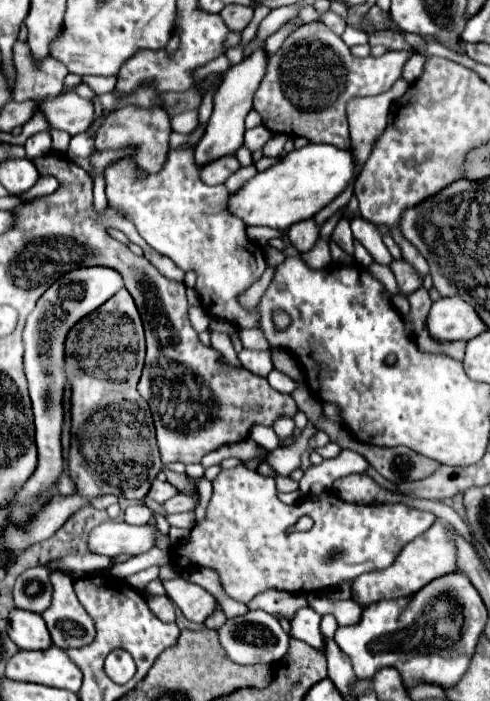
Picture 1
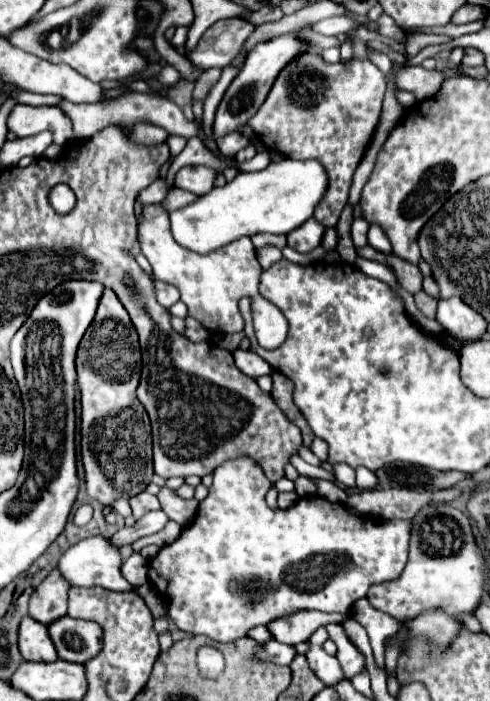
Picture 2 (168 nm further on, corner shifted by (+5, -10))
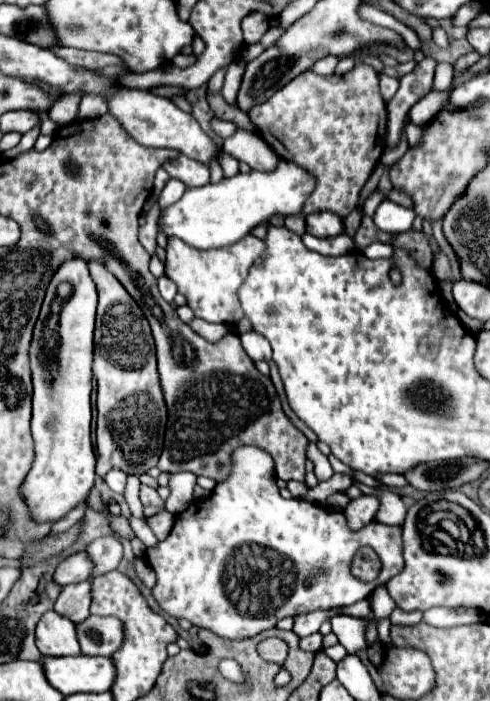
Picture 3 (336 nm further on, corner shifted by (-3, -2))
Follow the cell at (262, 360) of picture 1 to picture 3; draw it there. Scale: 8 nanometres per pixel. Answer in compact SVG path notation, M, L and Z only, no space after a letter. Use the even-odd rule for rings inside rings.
M251 330L251 332L241 334L241 342L243 342L243 348L245 348L245 352L249 354L249 358L251 358L253 362L257 362L257 360L269 362L269 360L271 360L269 340L267 340L265 336L261 336L259 332Z

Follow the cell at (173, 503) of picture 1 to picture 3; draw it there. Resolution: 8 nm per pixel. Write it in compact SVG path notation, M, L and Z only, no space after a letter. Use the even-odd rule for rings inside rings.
M107 536L107 538L97 538L95 542L91 542L87 546L87 554L93 562L93 572L91 578L95 576L103 576L111 570L117 568L121 556L123 556L123 548L121 548L121 540L117 536Z

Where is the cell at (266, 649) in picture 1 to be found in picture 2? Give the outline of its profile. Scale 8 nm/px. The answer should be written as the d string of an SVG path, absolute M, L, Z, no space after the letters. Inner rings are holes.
M269 638L267 642L261 642L261 648L253 654L257 662L271 662L279 666L287 666L295 656L295 648L277 642L275 638Z

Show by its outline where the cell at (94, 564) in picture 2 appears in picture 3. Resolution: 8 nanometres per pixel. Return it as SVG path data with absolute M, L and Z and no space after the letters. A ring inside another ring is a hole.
M77 552L77 554L65 558L57 566L53 580L59 586L67 586L67 584L73 584L73 582L89 580L89 574L91 574L91 560L87 558L87 552Z

